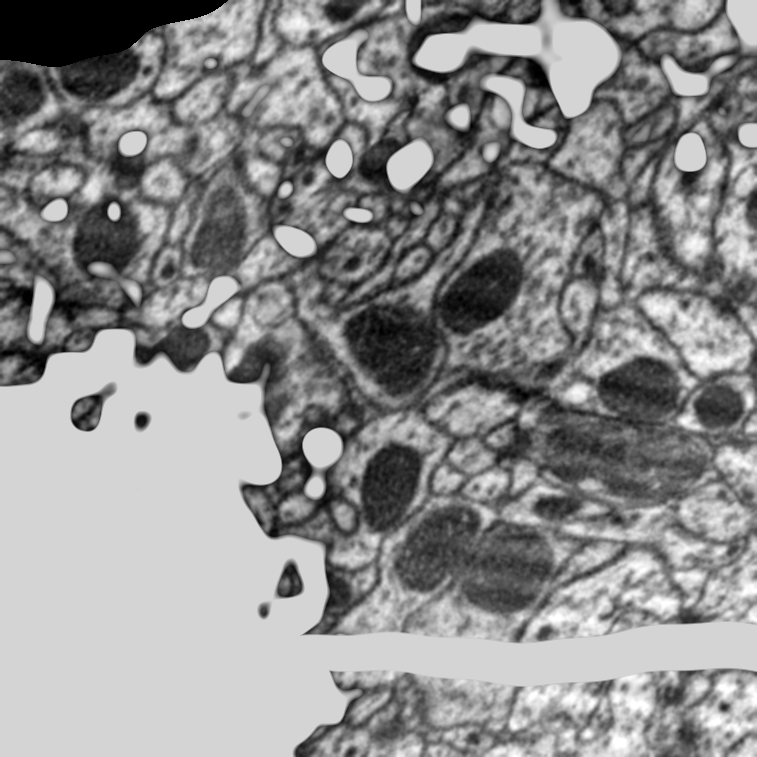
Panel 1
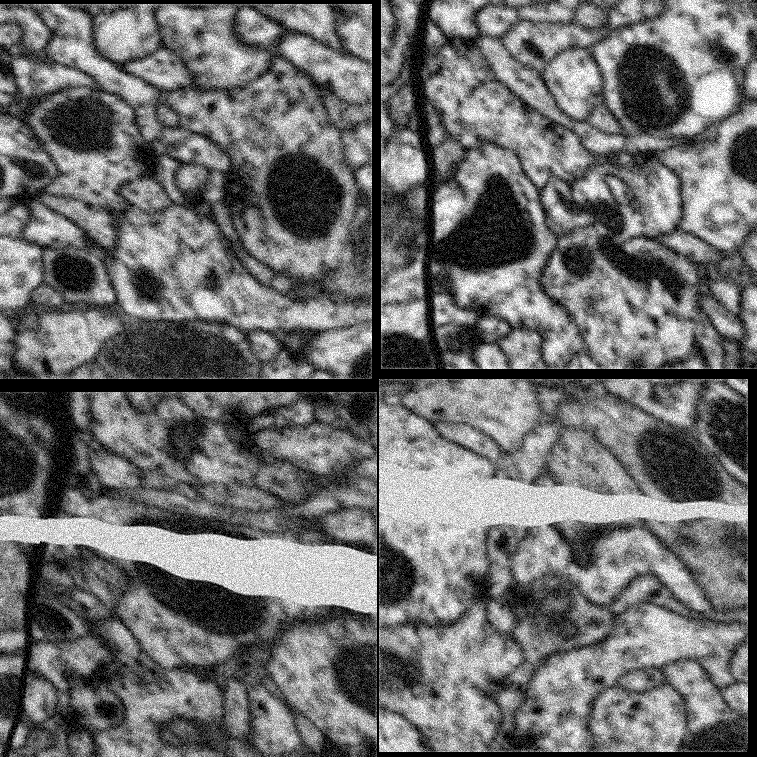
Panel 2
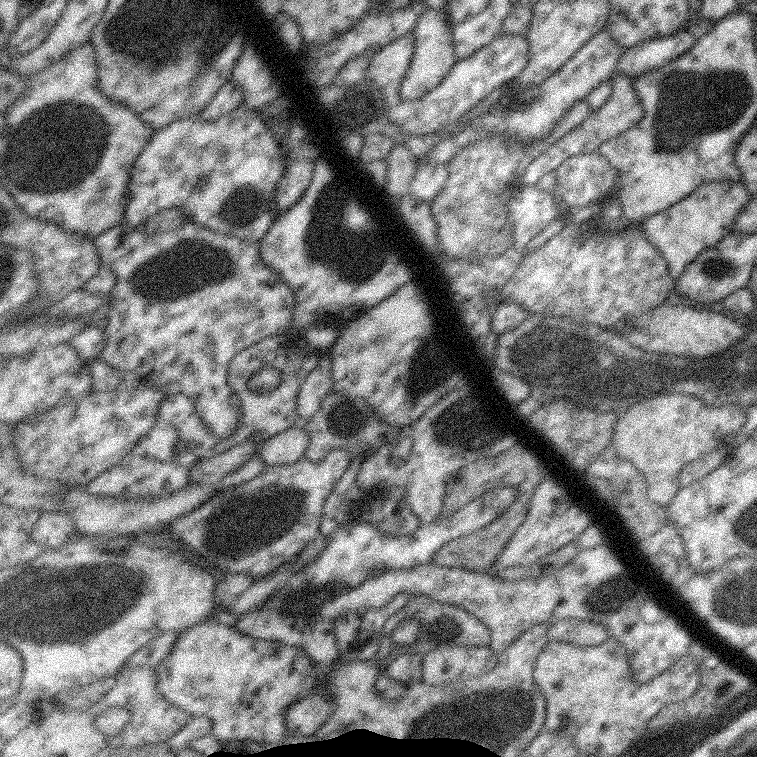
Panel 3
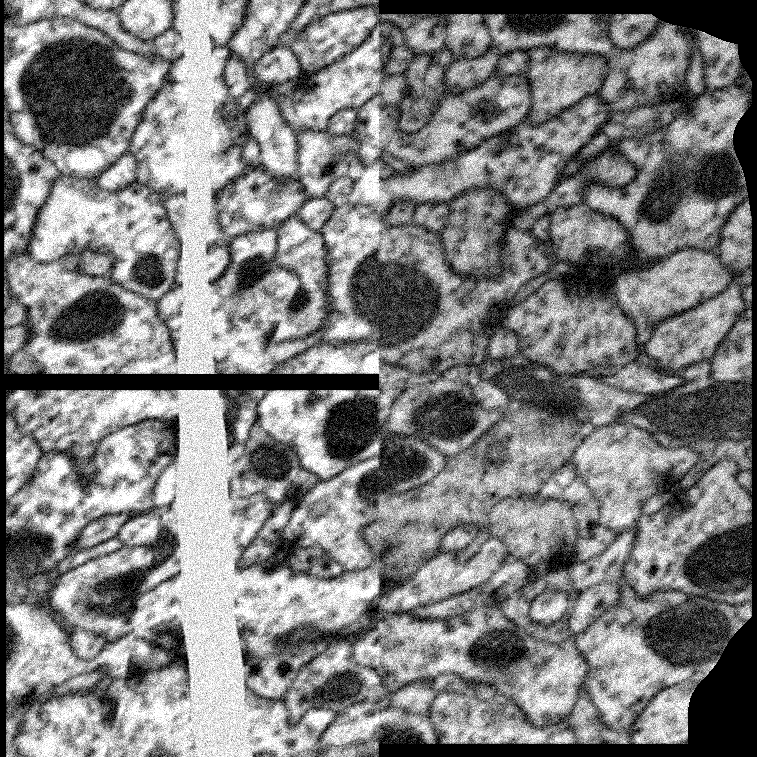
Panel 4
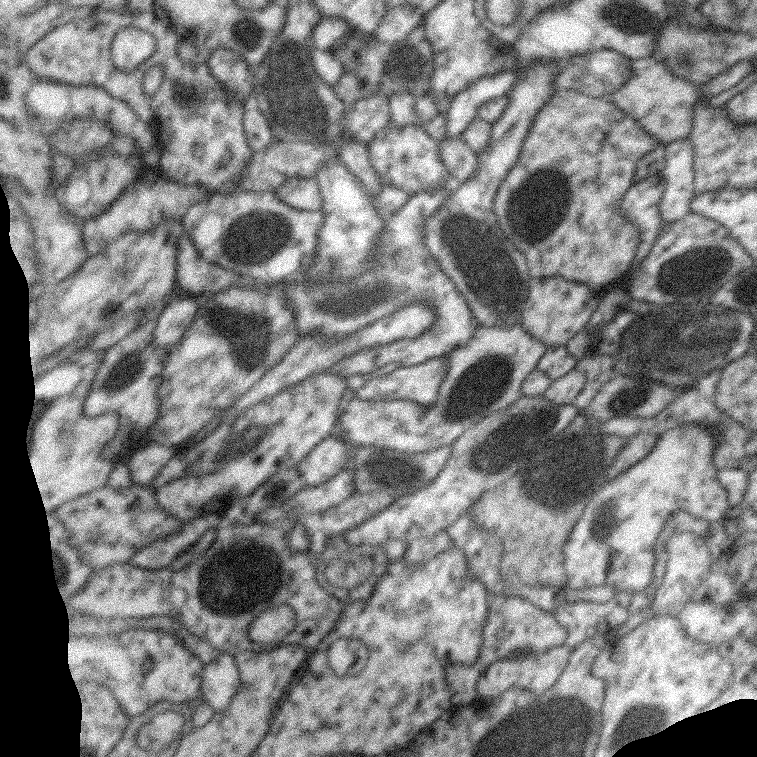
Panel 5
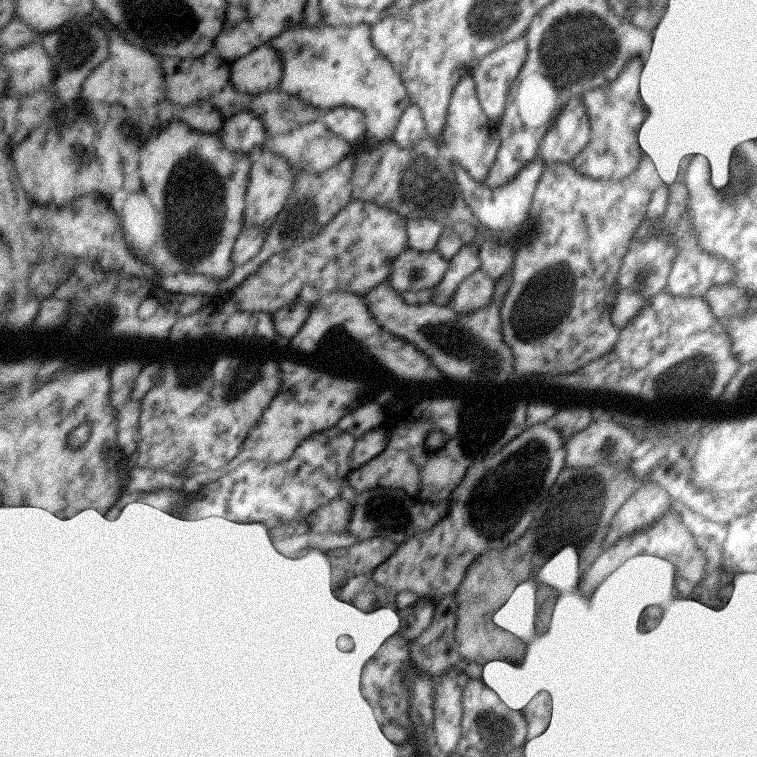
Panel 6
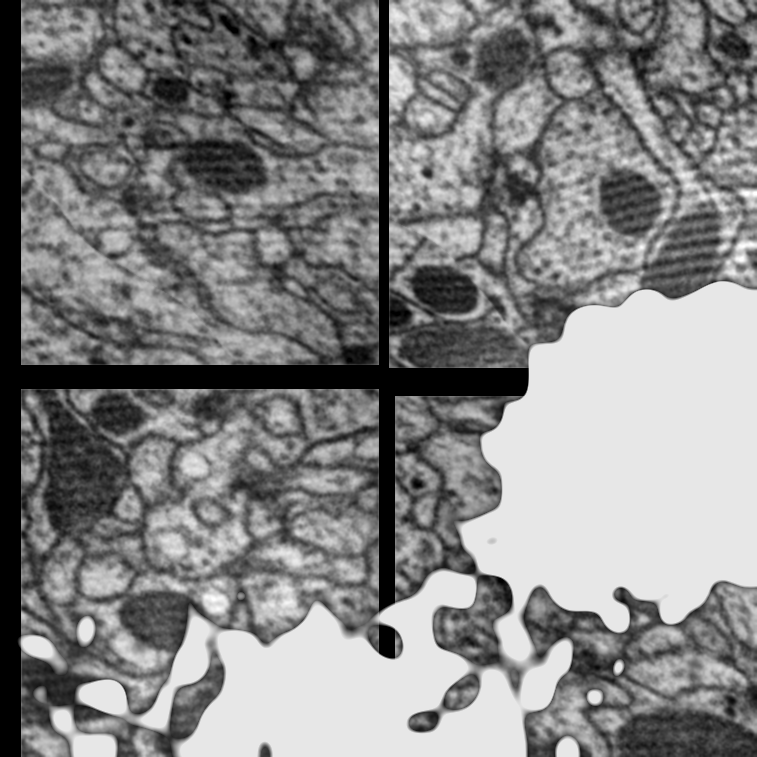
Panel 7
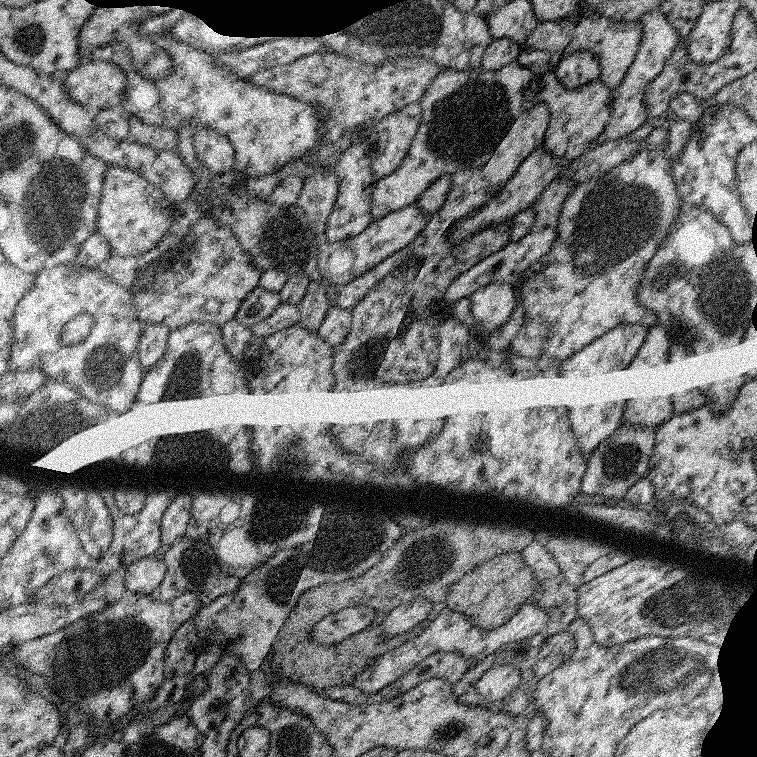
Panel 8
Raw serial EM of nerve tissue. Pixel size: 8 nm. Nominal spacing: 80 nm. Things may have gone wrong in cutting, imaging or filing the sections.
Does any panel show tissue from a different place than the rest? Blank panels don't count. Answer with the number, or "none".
none

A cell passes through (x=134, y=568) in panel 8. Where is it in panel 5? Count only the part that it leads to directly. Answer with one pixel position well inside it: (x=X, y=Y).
(x=329, y=458)

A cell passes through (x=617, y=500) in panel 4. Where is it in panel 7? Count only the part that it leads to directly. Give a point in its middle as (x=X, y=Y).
(x=407, y=423)

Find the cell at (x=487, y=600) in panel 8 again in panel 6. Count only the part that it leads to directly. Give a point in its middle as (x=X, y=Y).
(x=643, y=509)

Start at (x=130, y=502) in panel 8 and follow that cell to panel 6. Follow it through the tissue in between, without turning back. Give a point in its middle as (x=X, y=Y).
(x=668, y=358)

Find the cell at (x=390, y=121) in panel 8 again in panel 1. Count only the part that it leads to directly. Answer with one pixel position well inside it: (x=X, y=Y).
(x=467, y=89)

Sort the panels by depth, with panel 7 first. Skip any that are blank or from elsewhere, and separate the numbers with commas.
7, 5, 1, 6, 2, 8, 3, 4

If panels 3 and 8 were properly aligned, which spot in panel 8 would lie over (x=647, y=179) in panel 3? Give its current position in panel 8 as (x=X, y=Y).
(x=555, y=315)

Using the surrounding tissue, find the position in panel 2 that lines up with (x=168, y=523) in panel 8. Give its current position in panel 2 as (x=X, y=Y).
(x=90, y=412)

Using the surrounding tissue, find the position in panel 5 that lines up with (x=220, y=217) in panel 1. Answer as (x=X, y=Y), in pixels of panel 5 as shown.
(x=288, y=94)

